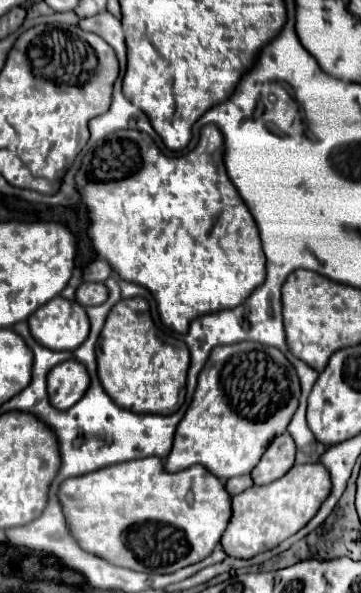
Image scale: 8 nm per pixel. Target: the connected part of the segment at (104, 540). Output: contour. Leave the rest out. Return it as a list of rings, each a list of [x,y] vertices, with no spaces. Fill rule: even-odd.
[[[161,458],[129,460],[61,482],[57,498],[77,544],[123,568],[171,574],[207,558],[231,518],[223,482],[203,466],[167,474]]]

